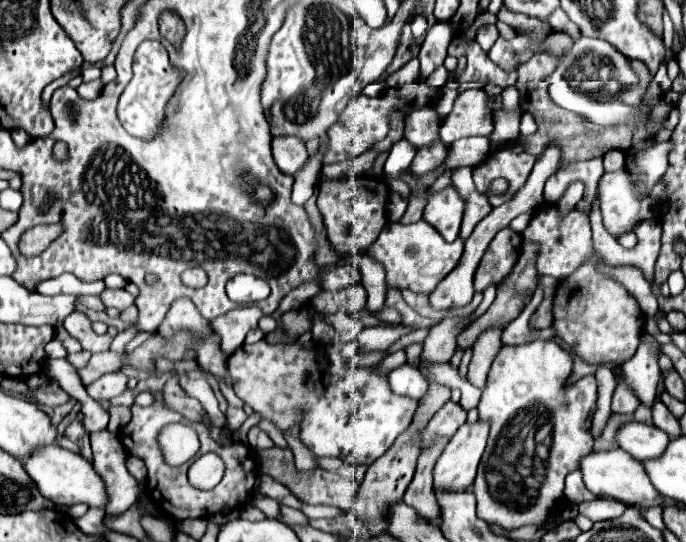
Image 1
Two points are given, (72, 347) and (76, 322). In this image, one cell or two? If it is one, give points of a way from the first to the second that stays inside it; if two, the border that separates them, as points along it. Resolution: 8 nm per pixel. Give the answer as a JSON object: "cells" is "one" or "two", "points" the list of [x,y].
{"cells":"two","points":[[63,325],[63,327],[65,327],[65,331],[72,338],[78,340],[78,342],[80,342],[80,344],[82,345],[83,349]]}

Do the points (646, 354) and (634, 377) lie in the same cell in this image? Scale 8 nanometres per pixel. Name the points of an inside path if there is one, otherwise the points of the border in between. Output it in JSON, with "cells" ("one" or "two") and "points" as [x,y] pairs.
{"cells":"one","points":[[640,366]]}

